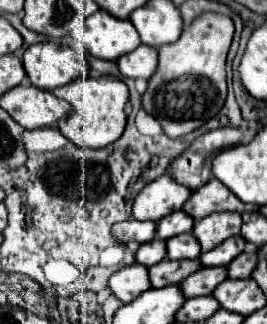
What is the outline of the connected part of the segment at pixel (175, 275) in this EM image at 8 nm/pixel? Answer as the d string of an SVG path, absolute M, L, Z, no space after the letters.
M162 259L160 263L156 263L154 267L148 269L150 285L156 287L156 289L158 287L168 287L168 285L178 285L182 279L186 279L198 267L200 267L200 261L198 259L190 259L190 261Z

